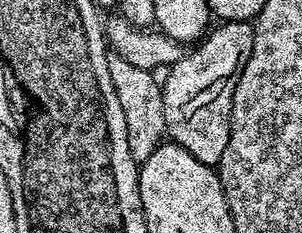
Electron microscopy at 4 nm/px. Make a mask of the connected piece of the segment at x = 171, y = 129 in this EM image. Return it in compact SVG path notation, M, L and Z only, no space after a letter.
M224 21L216 26L173 67L167 68L165 75L168 76L162 79L167 138L210 168L215 168L222 153L226 153L226 141L230 141L234 89L254 49L254 26L251 22Z

